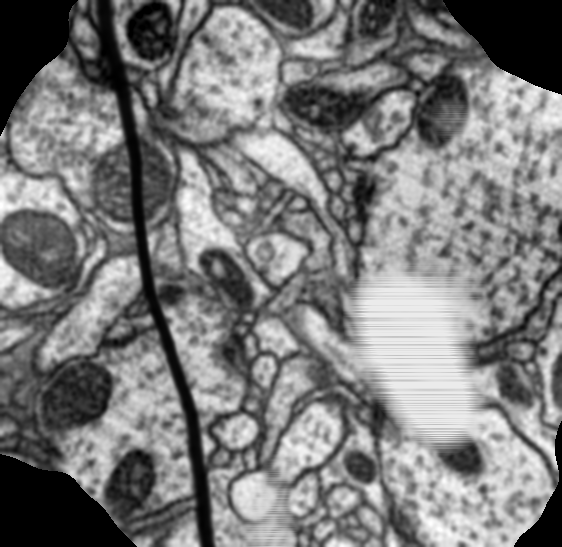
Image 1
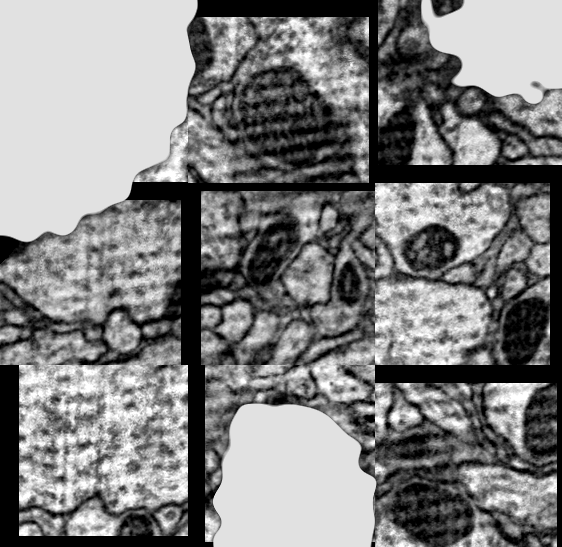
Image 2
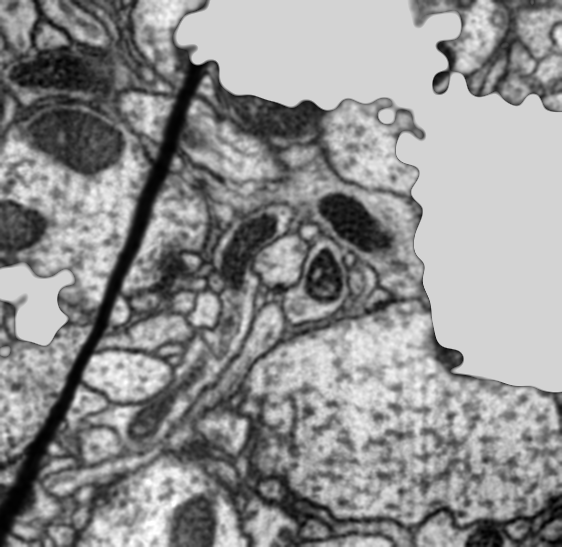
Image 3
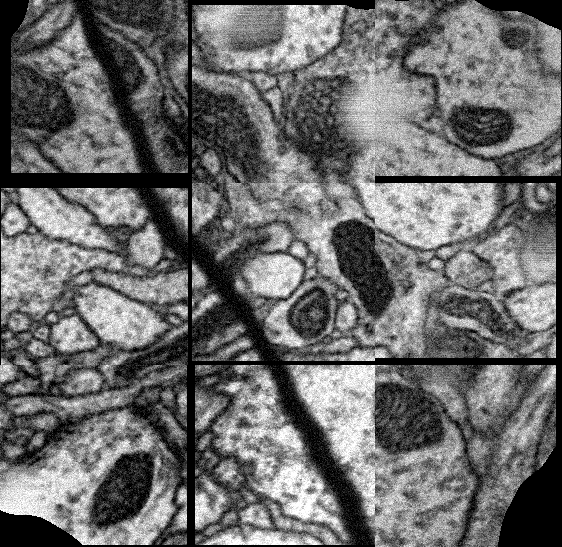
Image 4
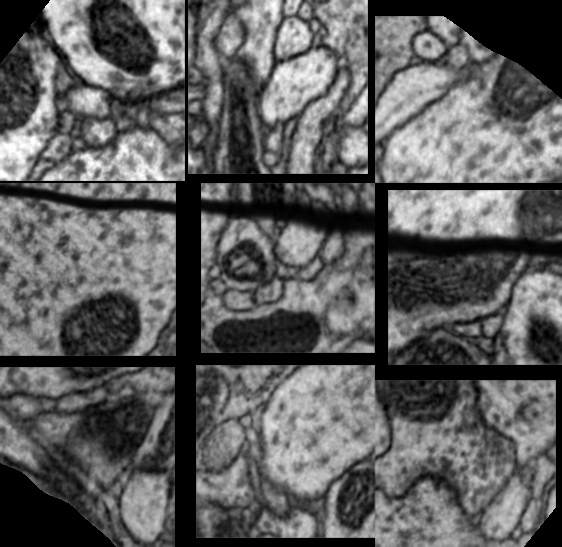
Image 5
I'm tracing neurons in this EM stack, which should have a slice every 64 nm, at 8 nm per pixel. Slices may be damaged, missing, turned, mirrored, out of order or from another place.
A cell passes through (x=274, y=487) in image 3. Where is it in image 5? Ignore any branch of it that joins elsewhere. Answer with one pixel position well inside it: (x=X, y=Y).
(x=100, y=134)

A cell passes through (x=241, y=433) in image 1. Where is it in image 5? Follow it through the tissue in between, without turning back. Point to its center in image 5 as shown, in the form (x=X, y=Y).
(x=354, y=146)

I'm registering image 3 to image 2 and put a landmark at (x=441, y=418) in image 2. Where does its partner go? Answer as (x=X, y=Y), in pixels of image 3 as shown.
(x=90, y=43)

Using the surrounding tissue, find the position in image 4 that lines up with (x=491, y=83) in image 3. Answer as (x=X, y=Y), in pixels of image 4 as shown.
(x=541, y=167)

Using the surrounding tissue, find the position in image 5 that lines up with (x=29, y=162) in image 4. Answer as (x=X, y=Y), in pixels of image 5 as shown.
(x=464, y=68)

